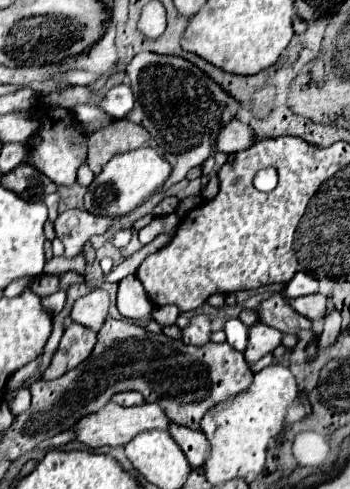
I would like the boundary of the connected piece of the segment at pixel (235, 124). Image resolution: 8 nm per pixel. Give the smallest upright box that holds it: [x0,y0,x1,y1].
[215,119,255,155]

